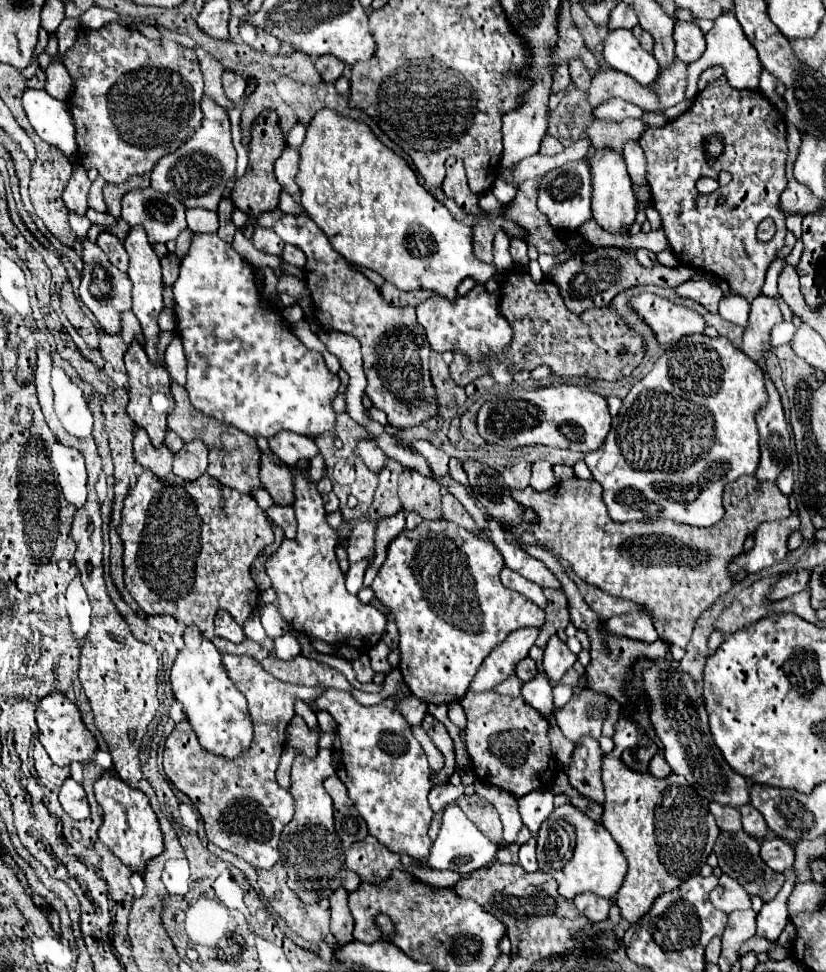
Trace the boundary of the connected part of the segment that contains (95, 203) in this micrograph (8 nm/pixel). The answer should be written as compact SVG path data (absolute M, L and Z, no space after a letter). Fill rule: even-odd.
M96 178L90 186L90 192L88 192L88 208L94 208L98 212L106 212L104 198L102 198L102 186L104 186L104 180Z

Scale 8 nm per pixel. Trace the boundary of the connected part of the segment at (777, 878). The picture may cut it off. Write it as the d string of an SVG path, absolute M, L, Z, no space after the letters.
M740 830L740 832L722 832L718 838L716 838L716 844L714 844L714 852L718 856L718 866L724 874L728 874L730 878L736 878L736 882L740 882L750 896L760 896L764 902L772 900L780 886L784 884L784 874L778 874L774 870L770 870L758 856L758 852L754 852L752 848L752 838Z

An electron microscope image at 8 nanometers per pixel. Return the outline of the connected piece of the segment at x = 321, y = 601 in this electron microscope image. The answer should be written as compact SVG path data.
M296 462L296 466L290 468L292 480L294 480L294 510L298 518L298 534L294 540L284 540L282 546L268 558L266 562L266 574L272 580L272 588L278 598L278 612L282 618L300 634L306 634L310 638L320 638L324 642L338 642L338 644L348 644L358 648L360 652L370 650L374 642L380 642L386 626L386 616L376 610L372 604L362 604L354 594L348 594L344 586L344 572L338 566L336 560L336 530L328 526L326 522L326 510L322 496L308 480L308 468L310 462Z

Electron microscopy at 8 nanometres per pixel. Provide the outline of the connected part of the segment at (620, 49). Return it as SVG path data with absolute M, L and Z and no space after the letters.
M614 30L606 36L604 58L612 68L632 76L642 86L650 86L660 72L654 54L646 52L628 30Z

